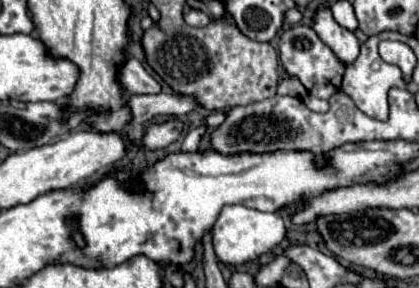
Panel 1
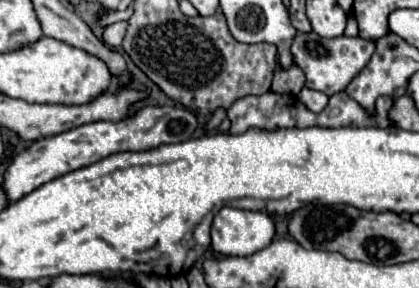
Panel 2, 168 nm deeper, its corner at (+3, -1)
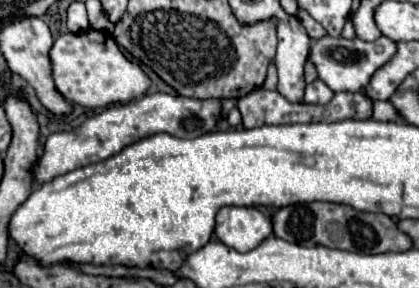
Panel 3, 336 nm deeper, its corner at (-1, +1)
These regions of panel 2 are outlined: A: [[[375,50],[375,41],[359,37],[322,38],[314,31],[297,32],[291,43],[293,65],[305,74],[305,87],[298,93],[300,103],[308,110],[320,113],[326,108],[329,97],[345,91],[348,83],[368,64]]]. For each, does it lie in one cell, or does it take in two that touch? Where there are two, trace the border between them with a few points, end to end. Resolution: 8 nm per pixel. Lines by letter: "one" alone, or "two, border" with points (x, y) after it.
A: two, border (304, 87), (316, 89), (329, 96)

